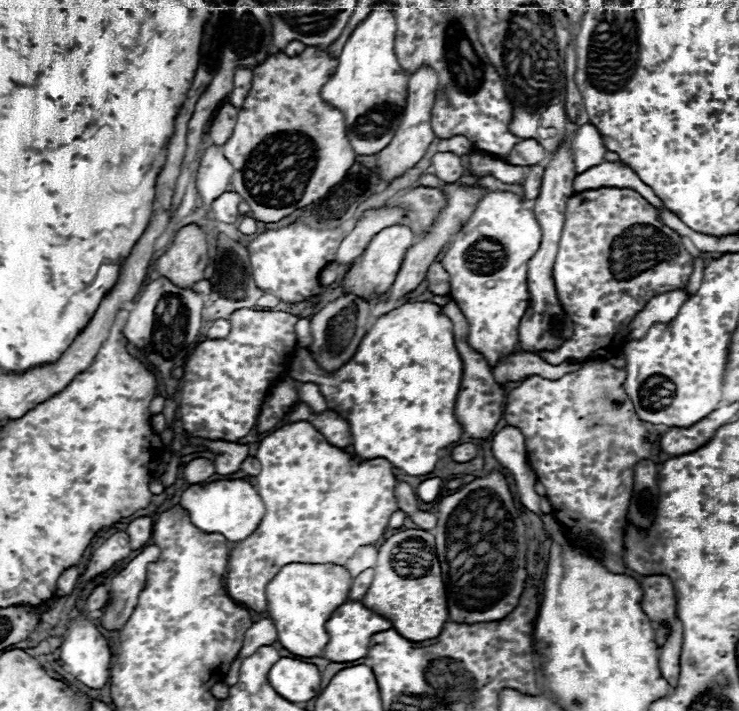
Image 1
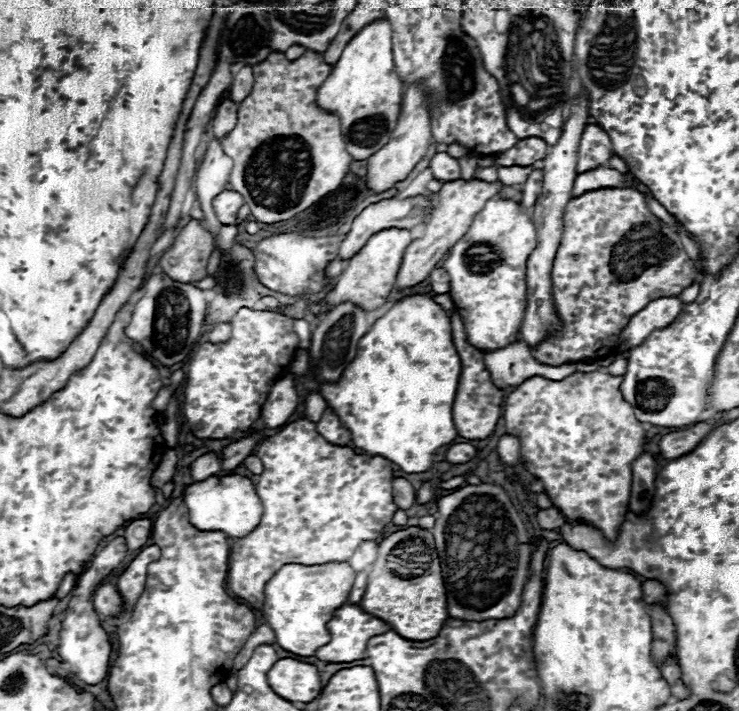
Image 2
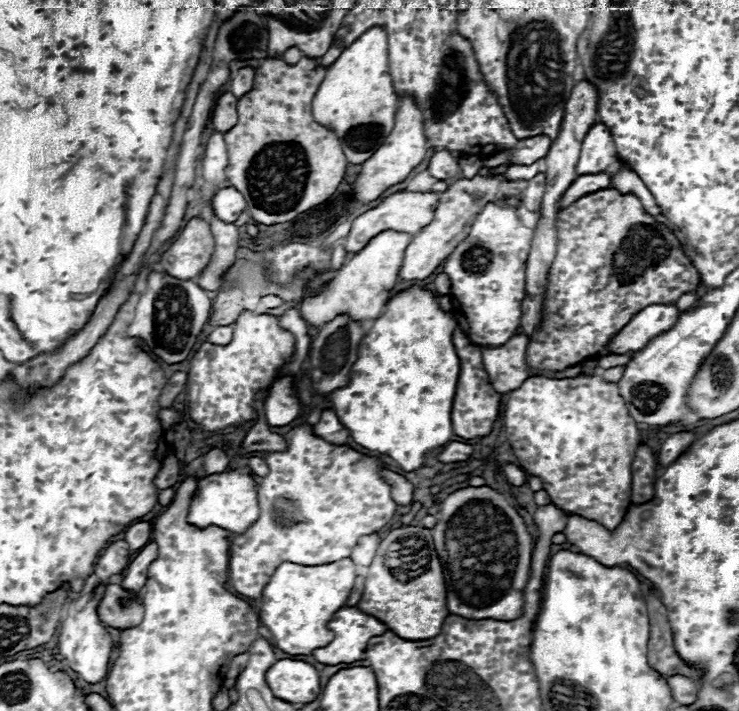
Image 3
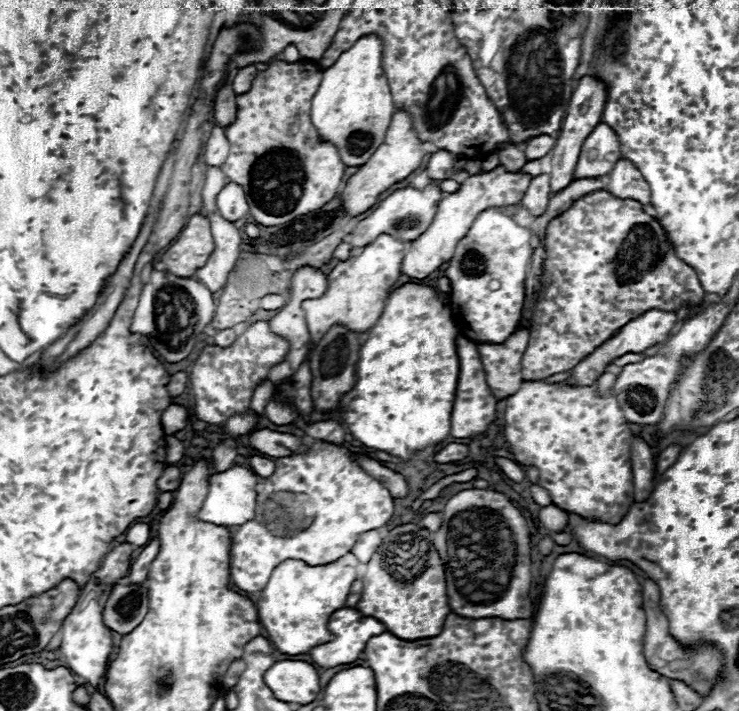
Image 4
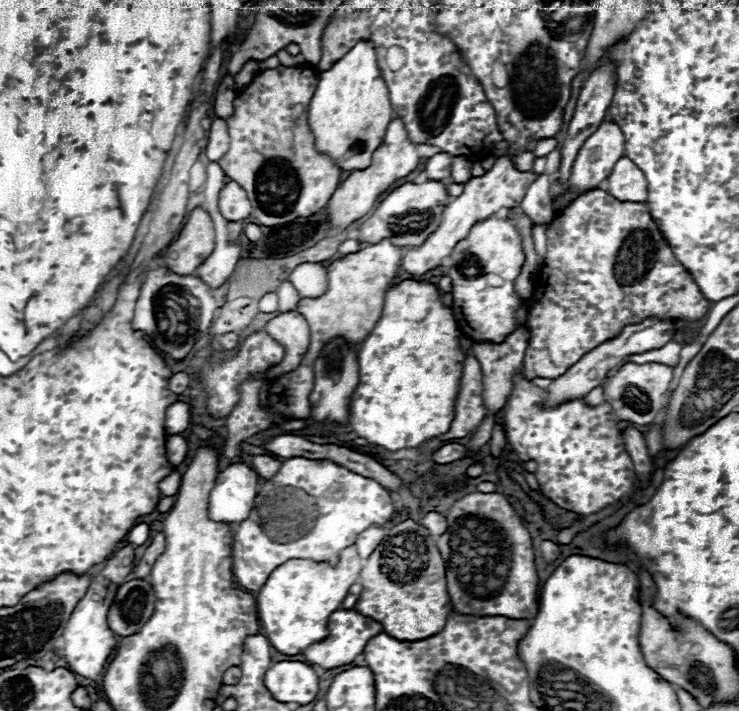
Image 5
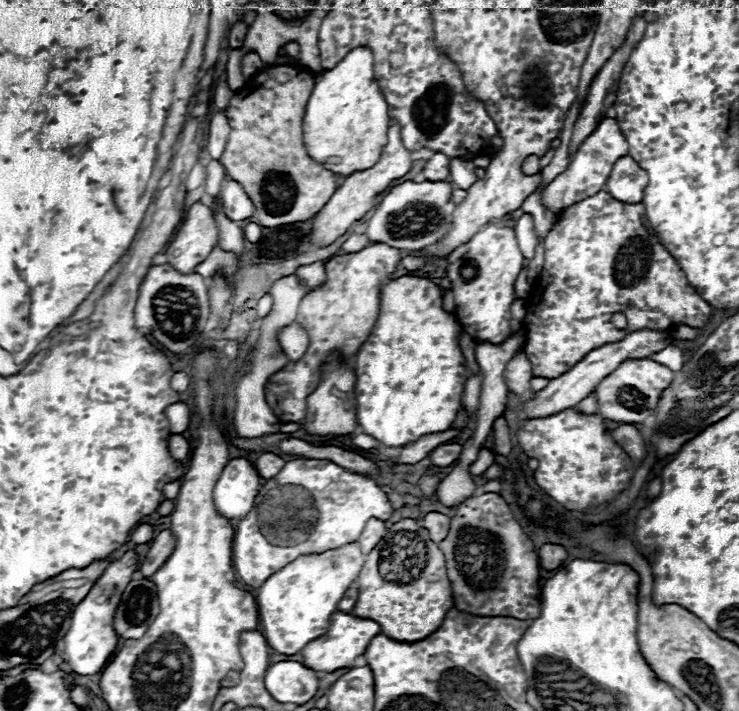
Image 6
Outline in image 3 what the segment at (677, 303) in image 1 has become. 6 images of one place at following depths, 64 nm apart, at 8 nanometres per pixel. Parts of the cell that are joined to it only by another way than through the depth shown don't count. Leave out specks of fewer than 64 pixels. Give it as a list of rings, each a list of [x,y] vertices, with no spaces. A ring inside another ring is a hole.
[[[650,304],[638,312],[622,332],[608,344],[608,354],[626,354],[636,352],[648,344],[650,338],[658,336],[664,330],[670,330],[678,320],[678,308],[675,304]]]

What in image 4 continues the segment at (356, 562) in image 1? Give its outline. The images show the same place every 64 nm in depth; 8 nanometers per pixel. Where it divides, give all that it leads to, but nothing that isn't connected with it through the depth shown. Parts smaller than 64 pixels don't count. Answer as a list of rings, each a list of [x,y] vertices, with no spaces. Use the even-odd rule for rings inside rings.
[[[374,530],[374,532],[364,532],[364,534],[358,538],[358,544],[354,544],[352,554],[354,554],[362,564],[366,564],[366,562],[372,558],[372,554],[378,550],[380,544],[382,544],[382,534],[380,534],[378,530]]]

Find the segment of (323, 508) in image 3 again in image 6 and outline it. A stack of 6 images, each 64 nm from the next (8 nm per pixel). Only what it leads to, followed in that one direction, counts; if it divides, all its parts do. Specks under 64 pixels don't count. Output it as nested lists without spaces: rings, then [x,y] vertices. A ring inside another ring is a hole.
[[[306,458],[288,460],[284,468],[260,488],[248,518],[238,522],[238,528],[234,532],[234,544],[232,544],[234,570],[244,584],[252,588],[260,588],[264,580],[268,580],[274,572],[278,572],[298,556],[322,554],[326,550],[336,550],[348,542],[354,542],[358,540],[358,536],[362,534],[370,518],[388,520],[392,512],[394,508],[388,496],[374,480],[364,478],[360,474],[352,474],[328,460],[306,460]]]

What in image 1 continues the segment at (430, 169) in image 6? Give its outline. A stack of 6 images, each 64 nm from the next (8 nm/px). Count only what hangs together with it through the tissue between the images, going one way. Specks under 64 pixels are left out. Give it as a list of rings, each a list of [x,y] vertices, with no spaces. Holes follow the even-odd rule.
[[[438,152],[432,156],[432,168],[434,174],[446,182],[446,184],[454,184],[458,182],[460,176],[464,176],[464,166],[460,156],[452,154],[452,152]]]

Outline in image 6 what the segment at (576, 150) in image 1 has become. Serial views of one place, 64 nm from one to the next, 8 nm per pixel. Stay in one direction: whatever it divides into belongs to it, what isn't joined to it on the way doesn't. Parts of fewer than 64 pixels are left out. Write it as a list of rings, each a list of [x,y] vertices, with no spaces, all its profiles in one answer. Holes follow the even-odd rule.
[[[604,118],[598,128],[580,144],[578,152],[572,156],[572,162],[568,166],[566,172],[562,172],[560,176],[556,176],[546,192],[544,192],[544,204],[546,208],[550,208],[554,214],[560,214],[560,210],[566,210],[570,204],[584,200],[586,196],[596,194],[598,190],[602,190],[604,182],[608,180],[612,166],[618,158],[626,156],[626,138],[622,136],[618,122],[614,118]]]

